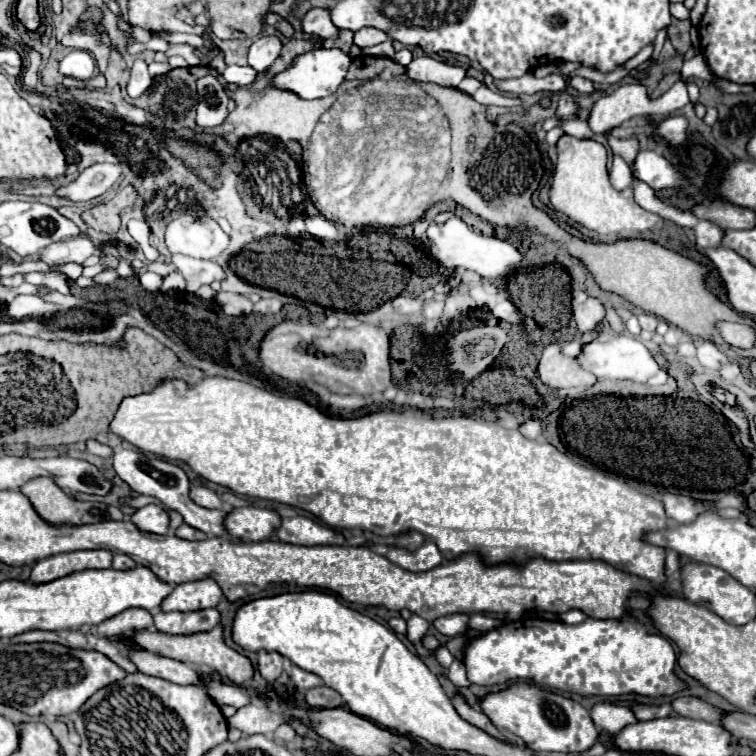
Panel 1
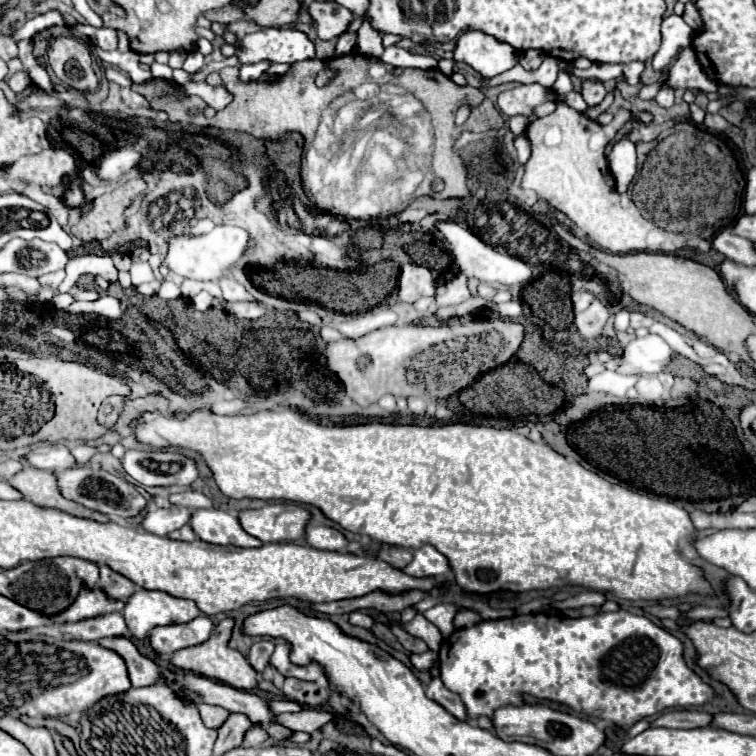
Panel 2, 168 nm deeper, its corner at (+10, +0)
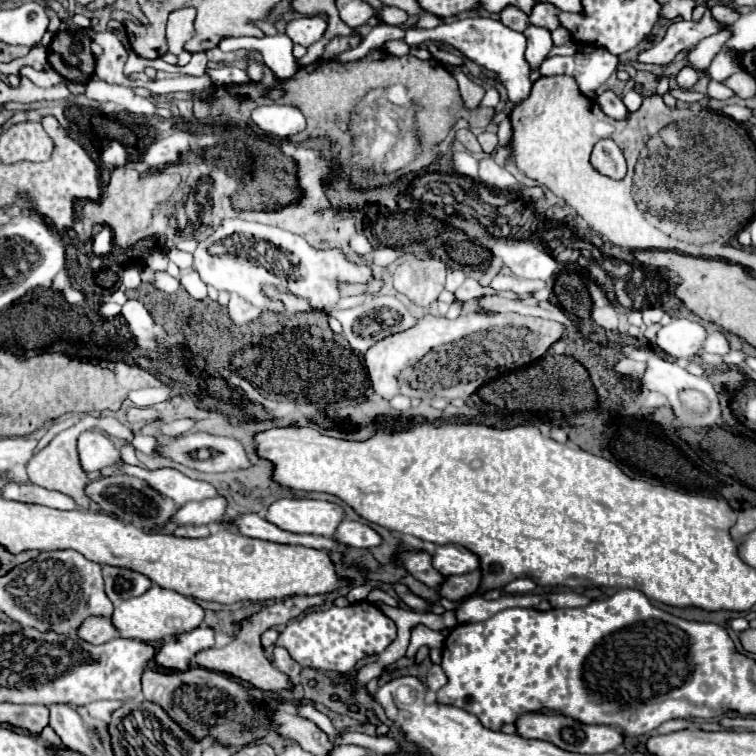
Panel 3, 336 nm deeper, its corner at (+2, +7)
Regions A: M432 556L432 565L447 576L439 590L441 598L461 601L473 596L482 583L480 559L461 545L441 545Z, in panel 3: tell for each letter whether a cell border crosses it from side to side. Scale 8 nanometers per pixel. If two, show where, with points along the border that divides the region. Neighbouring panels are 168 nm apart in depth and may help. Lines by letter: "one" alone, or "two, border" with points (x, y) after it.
A: two, border (478, 569), (476, 568), (463, 574), (447, 576)

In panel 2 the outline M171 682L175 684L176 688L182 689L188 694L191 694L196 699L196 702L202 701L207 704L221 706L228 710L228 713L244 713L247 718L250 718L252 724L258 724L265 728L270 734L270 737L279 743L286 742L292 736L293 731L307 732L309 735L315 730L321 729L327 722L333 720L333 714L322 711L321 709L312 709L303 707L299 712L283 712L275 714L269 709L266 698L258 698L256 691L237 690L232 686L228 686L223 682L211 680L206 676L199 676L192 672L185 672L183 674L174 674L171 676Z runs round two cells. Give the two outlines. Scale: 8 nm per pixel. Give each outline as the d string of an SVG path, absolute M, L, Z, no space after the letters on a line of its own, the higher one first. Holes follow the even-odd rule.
M185 672L183 674L174 674L171 676L171 682L175 684L176 688L182 689L188 694L191 694L196 699L196 702L202 701L207 704L213 704L221 706L228 710L228 713L244 713L247 718L250 718L252 724L258 724L260 727L265 728L270 734L270 737L275 739L279 743L286 742L289 737L292 736L292 731L285 726L281 726L281 723L273 723L273 713L269 709L266 698L258 698L256 691L237 690L232 686L228 686L223 682L211 680L206 676L199 676L199 674L193 674L192 672Z
M303 707L299 712L283 712L272 717L273 723L281 723L281 726L289 728L292 732L302 731L309 735L332 720L333 714L309 707Z

